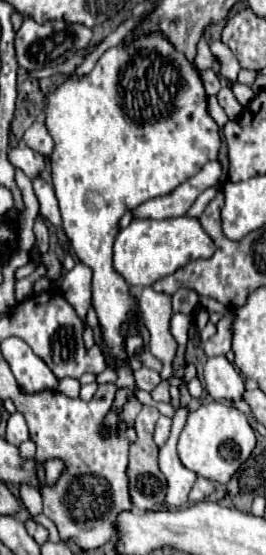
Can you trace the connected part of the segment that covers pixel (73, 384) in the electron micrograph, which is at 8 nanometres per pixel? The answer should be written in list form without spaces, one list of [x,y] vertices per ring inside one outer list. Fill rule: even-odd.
[[[65,377],[65,379],[59,381],[57,389],[59,389],[63,395],[67,395],[67,397],[79,397],[79,381],[77,381],[77,379]]]

